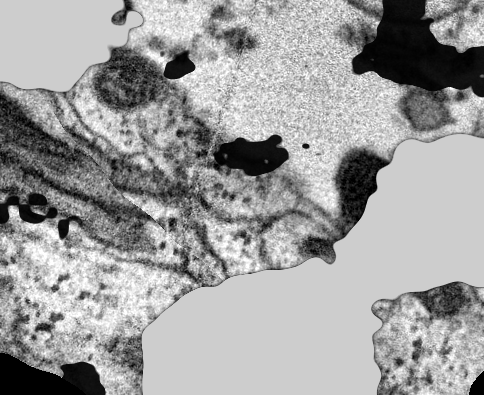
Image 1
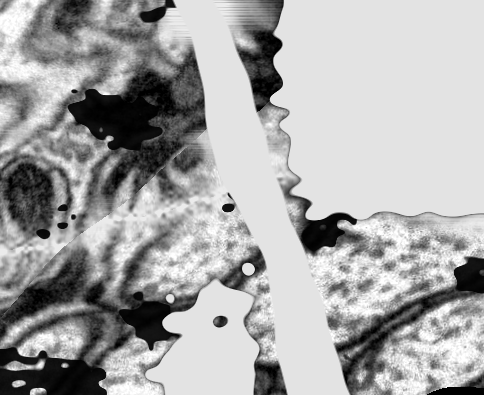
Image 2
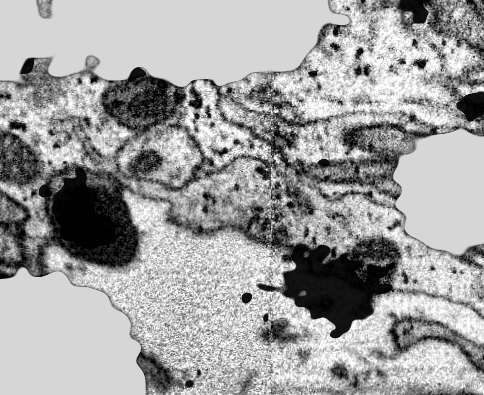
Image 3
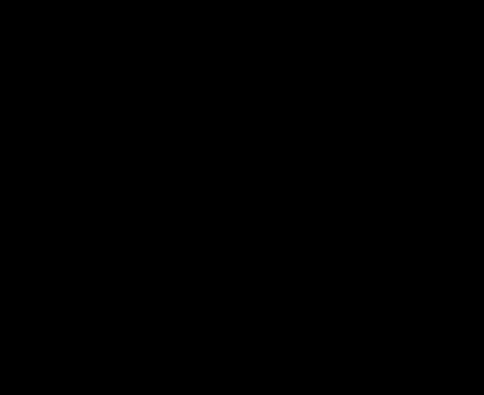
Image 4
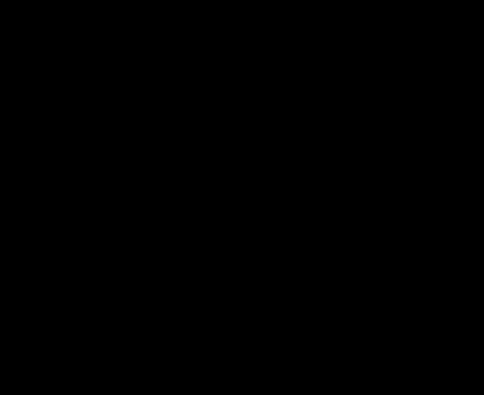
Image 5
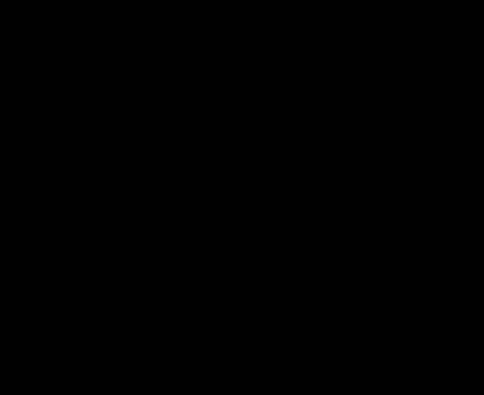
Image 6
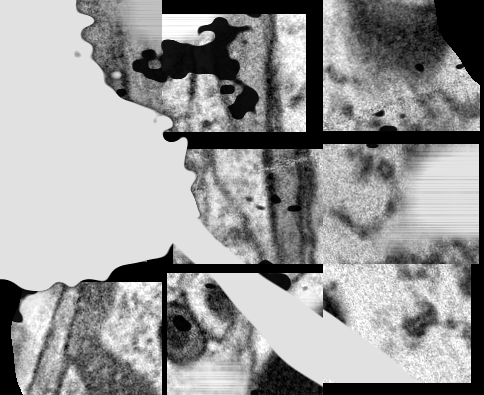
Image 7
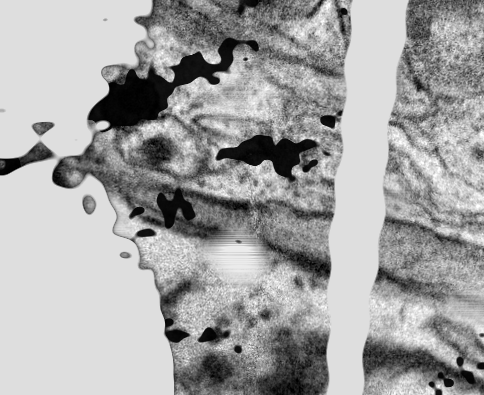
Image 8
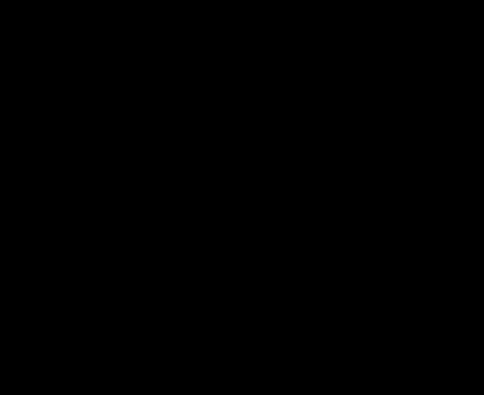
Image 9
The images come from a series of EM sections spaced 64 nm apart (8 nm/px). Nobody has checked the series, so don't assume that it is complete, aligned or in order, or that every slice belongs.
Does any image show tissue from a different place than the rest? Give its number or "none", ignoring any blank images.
2

